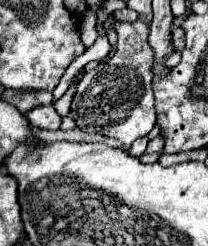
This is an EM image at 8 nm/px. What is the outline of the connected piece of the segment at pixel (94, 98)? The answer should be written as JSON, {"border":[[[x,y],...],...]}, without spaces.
{"border":[[[143,20],[115,22],[113,30],[117,32],[117,50],[109,62],[101,62],[85,72],[71,102],[71,116],[75,118],[77,128],[99,132],[131,146],[137,138],[147,136],[155,126],[155,102],[151,90],[153,52],[147,44],[149,26]]]}

